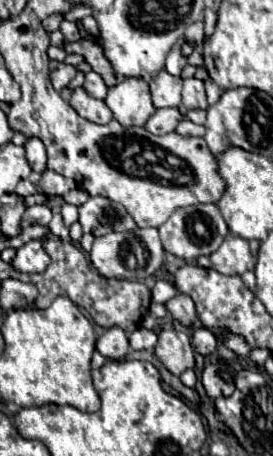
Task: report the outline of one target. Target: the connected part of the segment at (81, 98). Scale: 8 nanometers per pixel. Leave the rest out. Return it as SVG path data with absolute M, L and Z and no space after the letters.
M77 87L71 95L71 101L69 105L87 121L93 121L93 123L109 123L111 121L111 111L109 107L101 101L101 99L95 99L91 95L87 95L87 91L83 87Z

